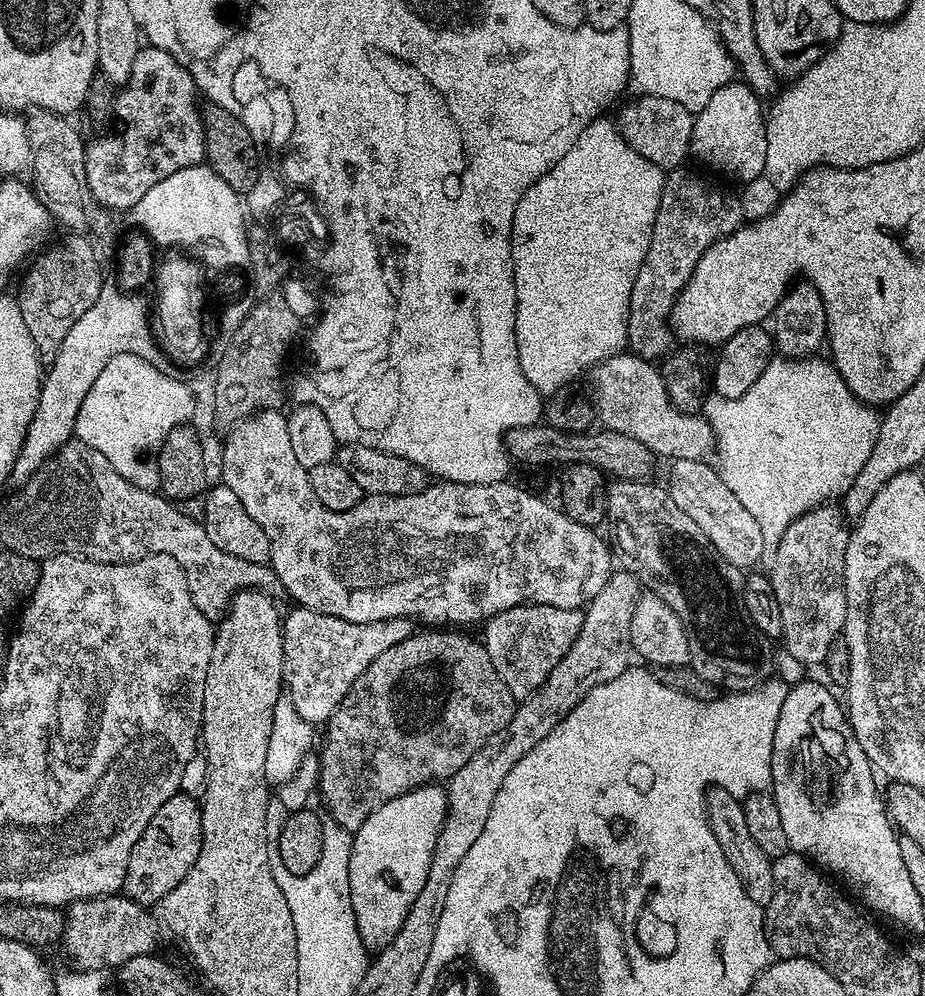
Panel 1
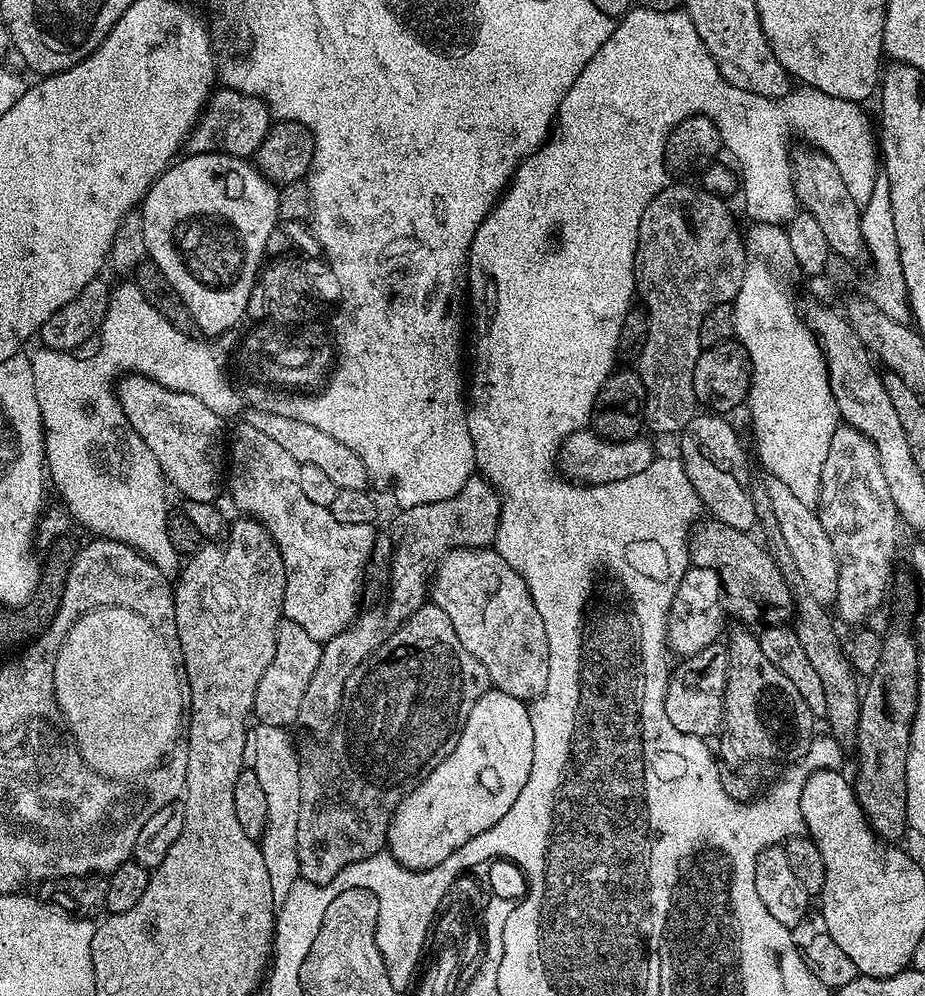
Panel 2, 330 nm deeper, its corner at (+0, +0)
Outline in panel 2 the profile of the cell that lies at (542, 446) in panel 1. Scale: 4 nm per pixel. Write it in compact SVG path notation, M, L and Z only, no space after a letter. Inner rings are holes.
M715 518L705 519L700 529L691 533L688 541L690 560L695 567L714 570L722 589L724 611L729 617L741 620L741 625L787 625L793 619L790 587L786 584L775 560L770 558L763 543L755 535L734 530Z

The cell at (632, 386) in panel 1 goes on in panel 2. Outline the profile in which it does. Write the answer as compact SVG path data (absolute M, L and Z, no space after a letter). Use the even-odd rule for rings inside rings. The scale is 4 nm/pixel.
M772 478L767 481L770 492L771 505L774 506L775 517L778 518L779 529L782 530L787 548L795 559L799 573L810 590L811 597L816 598L822 605L828 606L835 601L838 590L838 574L840 567L834 554L834 546L822 530L822 522L819 515L814 511L813 505L794 498L790 486L786 486L781 480Z

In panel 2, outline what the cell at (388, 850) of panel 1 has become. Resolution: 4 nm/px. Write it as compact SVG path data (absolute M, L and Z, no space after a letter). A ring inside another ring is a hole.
M495 690L482 694L482 698L474 702L474 710L470 710L470 718L466 718L462 738L458 738L458 746L454 746L454 754L450 754L438 770L431 772L397 806L388 821L386 848L402 866L415 872L428 872L443 866L454 850L466 846L470 838L478 838L478 834L490 830L490 826L510 810L518 794L522 794L522 786L526 786L526 778L530 778L530 766L534 762L534 730L530 726L528 709L525 701Z

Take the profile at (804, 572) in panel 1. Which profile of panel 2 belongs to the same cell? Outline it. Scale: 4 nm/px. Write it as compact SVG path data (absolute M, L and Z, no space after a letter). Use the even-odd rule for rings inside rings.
M847 426L837 427L834 438L830 438L830 450L826 450L826 462L822 466L818 515L822 530L834 546L836 561L840 567L838 590L834 601L834 612L850 623L859 625L884 600L884 591L889 591L892 576L892 559L896 556L896 535L902 529L902 521L890 498L886 477L882 474L882 462L878 462L878 450L866 434Z

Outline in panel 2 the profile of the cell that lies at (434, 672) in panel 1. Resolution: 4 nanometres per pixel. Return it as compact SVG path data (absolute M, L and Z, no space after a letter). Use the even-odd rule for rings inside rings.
M425 602L414 614L410 614L410 618L406 618L406 622L402 622L402 626L398 626L398 630L394 630L394 634L390 634L390 638L386 638L386 642L382 642L378 650L374 650L363 660L358 670L354 670L354 674L350 674L346 682L340 715L336 717L331 732L323 737L324 744L302 752L298 802L298 866L303 879L319 885L330 884L344 866L361 862L362 859L385 851L388 842L388 821L396 812L397 806L431 772L438 770L438 766L442 766L442 762L446 762L450 754L454 754L454 746L458 746L458 738L462 738L462 730L466 726L466 718L470 718L470 710L474 710L474 702L478 702L478 698L482 698L482 694L488 691L490 691L490 681L486 674L486 666L482 666L482 662L478 662L478 658L474 658L474 654L470 654L470 650L462 646L454 626L450 626L450 618L446 618L446 610L431 602Z

